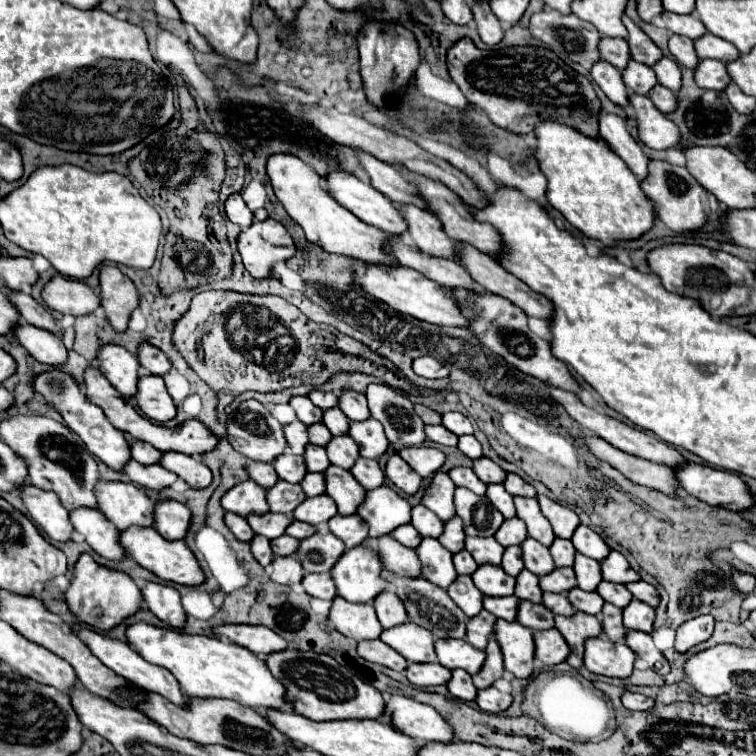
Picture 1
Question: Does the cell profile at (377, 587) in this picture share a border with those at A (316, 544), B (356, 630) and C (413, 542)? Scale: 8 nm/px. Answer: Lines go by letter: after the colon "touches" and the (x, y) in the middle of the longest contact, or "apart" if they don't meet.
A: touches (338, 559)
B: touches (353, 602)
C: apart

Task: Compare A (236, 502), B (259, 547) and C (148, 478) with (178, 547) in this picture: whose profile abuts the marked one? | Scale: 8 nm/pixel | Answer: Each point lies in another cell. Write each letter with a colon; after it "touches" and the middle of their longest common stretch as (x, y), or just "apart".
A: apart
B: apart
C: apart

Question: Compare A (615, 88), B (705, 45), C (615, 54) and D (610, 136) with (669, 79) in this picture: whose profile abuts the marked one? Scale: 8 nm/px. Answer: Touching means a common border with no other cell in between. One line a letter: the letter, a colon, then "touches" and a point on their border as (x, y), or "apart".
A: apart
B: apart
C: apart
D: apart

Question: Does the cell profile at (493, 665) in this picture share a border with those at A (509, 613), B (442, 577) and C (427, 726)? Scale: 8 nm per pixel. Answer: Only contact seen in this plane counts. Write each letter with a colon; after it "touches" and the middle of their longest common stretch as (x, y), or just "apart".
A: apart
B: apart
C: apart

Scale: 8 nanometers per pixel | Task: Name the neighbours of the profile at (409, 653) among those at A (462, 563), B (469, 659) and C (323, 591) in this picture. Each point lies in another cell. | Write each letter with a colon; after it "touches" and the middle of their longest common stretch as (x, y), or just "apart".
A: apart
B: touches (435, 650)
C: apart

